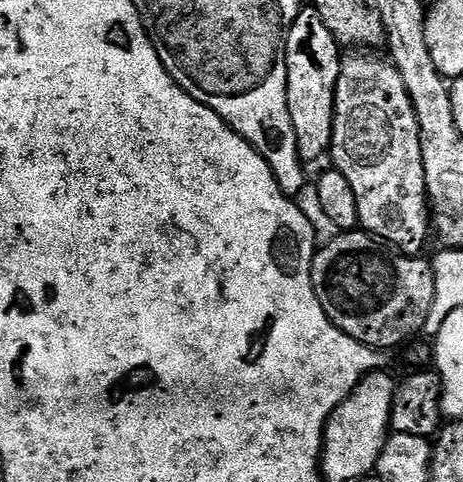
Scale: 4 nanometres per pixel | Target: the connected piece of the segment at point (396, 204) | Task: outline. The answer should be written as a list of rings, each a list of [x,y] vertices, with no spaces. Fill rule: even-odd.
[[[356,51],[353,53],[356,53],[353,57],[345,56],[343,58],[340,74],[338,75],[338,83],[336,84],[336,114],[334,115],[332,144],[334,146],[334,154],[336,153],[337,159],[340,160],[340,162],[338,162],[338,168],[342,175],[346,175],[346,179],[350,183],[350,187],[356,196],[359,228],[363,230],[363,232],[379,239],[381,242],[387,243],[389,246],[397,245],[397,247],[392,247],[403,251],[405,254],[416,255],[421,252],[420,248],[423,247],[424,240],[428,237],[428,204],[430,204],[428,184],[426,183],[426,171],[422,163],[422,143],[420,142],[418,115],[414,111],[412,96],[406,91],[406,83],[402,83],[402,75],[396,70],[391,60],[384,59],[384,61],[379,61],[378,58],[371,57],[371,55],[368,54],[371,52],[368,51]]]

